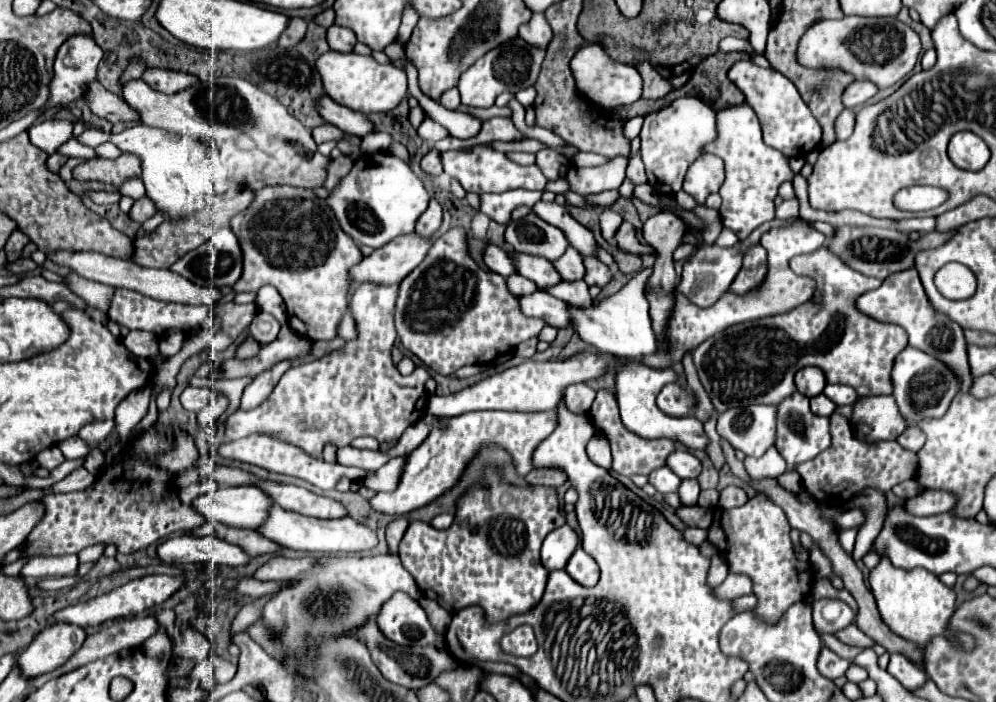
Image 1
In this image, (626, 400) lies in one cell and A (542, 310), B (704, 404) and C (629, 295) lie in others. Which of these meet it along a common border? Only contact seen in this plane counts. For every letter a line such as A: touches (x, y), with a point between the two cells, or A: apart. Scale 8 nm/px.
A: apart
B: touches (697, 418)
C: touches (628, 360)

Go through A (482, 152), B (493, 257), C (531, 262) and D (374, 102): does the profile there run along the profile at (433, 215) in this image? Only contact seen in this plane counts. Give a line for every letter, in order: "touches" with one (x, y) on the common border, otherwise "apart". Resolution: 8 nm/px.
A: apart
B: apart
C: apart
D: apart

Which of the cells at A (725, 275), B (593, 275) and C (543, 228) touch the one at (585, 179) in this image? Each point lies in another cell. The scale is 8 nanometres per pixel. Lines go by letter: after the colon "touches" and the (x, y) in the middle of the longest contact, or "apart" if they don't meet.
A: apart
B: apart
C: apart

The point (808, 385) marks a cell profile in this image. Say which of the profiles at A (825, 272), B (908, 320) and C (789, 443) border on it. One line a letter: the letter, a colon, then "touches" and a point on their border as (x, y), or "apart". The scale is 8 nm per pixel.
A: touches (809, 366)
B: apart
C: touches (802, 394)

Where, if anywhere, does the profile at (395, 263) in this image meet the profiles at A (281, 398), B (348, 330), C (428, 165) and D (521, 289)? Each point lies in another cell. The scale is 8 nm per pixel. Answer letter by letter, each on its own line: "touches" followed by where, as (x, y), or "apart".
A: touches (377, 282)
B: apart
C: apart
D: apart

